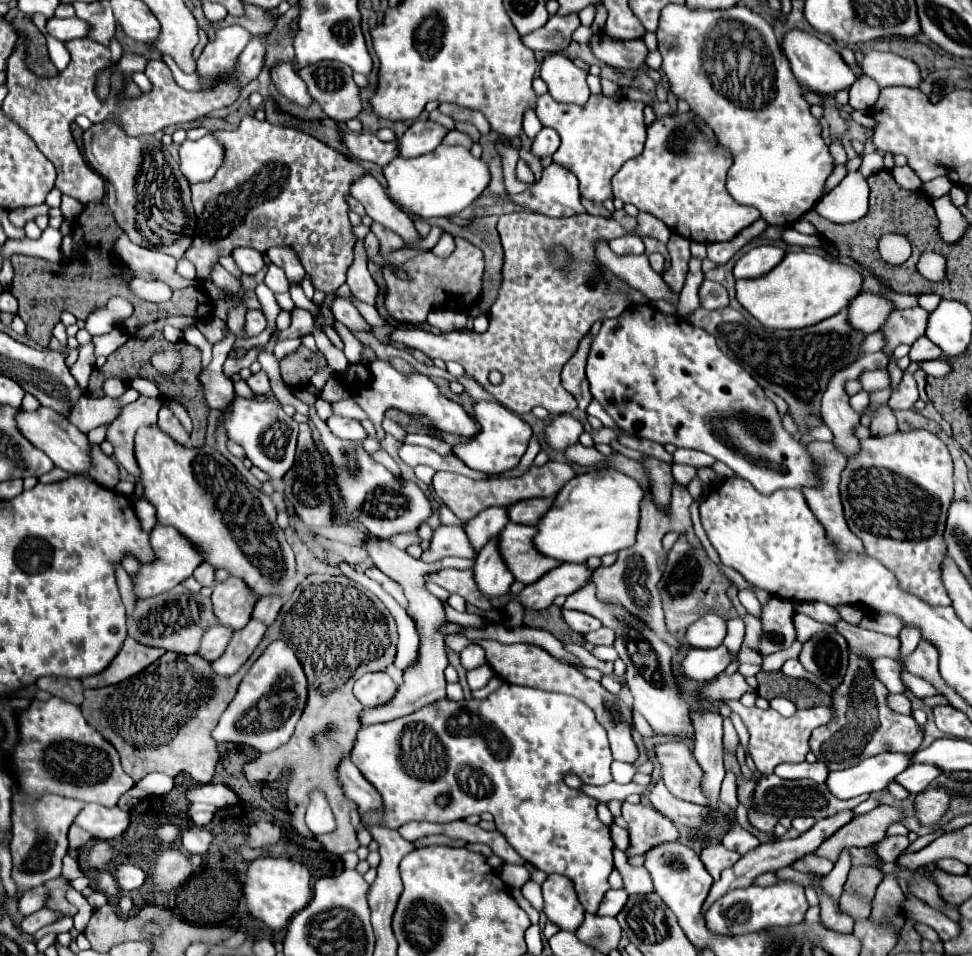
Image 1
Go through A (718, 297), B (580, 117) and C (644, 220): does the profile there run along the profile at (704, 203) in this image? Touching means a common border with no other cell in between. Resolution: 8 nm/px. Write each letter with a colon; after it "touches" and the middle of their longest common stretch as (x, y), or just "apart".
A: apart
B: touches (626, 161)
C: touches (658, 219)

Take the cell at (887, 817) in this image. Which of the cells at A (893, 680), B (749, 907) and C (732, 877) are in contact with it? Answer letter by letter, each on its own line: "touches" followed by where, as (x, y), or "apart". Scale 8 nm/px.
A: apart
B: apart
C: touches (834, 832)

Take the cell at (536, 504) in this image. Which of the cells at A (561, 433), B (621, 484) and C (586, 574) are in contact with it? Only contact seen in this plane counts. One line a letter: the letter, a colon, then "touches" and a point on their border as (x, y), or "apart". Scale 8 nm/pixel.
A: apart
B: touches (546, 510)
C: apart

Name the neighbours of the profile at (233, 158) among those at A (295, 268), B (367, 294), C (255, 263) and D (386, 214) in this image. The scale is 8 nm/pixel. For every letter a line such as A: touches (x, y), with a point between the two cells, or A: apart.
A: touches (294, 251)
B: touches (351, 263)
C: touches (247, 246)
D: touches (352, 181)

